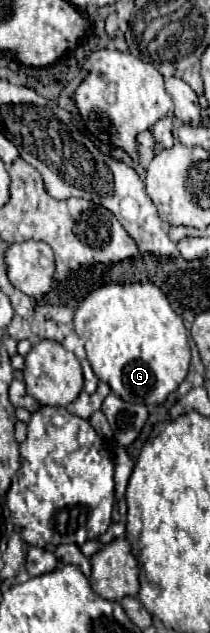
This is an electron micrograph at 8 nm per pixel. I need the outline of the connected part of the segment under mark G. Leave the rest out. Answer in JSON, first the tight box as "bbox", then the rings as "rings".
{"bbox":[75,282,191,404],"rings":[[[153,282],[143,284],[107,284],[95,288],[75,312],[75,332],[85,340],[87,360],[99,380],[107,382],[111,390],[123,400],[135,404],[163,404],[165,398],[185,380],[191,360],[191,346],[183,320],[171,308],[167,296]]]}

